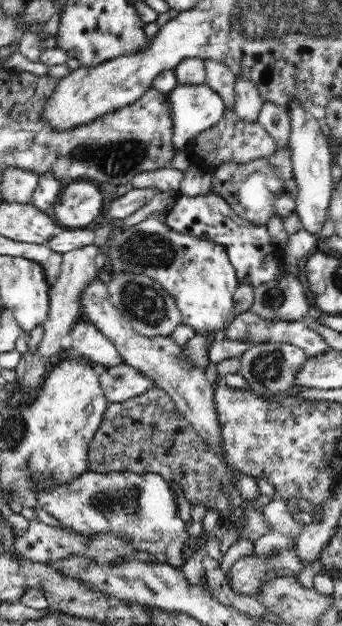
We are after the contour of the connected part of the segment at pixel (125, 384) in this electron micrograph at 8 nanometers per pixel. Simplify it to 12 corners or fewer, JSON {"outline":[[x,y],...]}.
{"outline":[[126,363],[99,371],[108,404],[153,388],[151,379]]}

